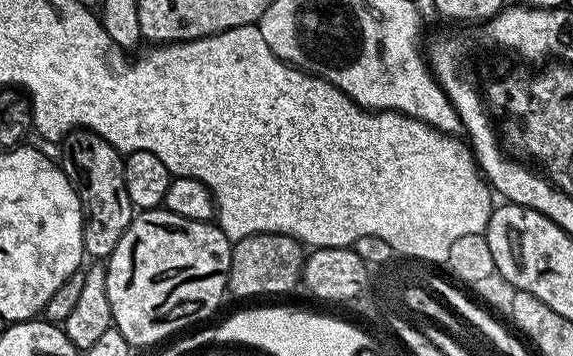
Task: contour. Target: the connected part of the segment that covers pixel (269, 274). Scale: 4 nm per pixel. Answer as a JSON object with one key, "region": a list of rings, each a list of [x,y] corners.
{"region":[[[257,232],[233,241],[230,249],[228,292],[234,296],[274,296],[299,287],[308,252],[296,238],[275,232]]]}

